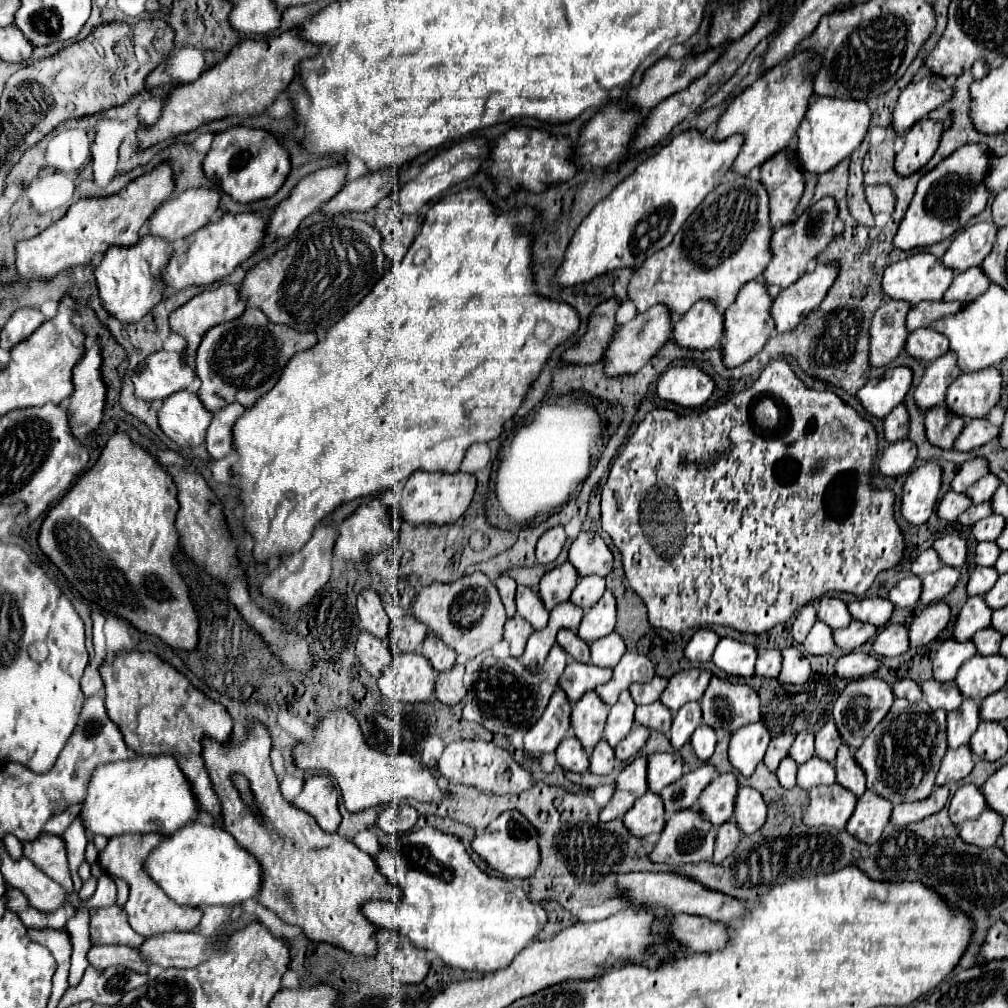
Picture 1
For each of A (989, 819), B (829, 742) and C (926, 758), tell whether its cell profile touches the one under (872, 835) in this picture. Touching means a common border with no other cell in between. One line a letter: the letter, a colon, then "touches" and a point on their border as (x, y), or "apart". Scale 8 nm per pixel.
A: apart
B: apart
C: touches (881, 796)

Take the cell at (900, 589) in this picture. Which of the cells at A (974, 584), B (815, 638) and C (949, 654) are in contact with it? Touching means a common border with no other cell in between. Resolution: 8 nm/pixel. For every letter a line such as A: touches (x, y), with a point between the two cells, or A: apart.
A: apart
B: apart
C: apart

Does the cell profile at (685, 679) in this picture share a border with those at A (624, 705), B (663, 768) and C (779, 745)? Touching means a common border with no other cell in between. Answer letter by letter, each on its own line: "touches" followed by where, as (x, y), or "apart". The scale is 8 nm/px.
A: apart
B: apart
C: apart

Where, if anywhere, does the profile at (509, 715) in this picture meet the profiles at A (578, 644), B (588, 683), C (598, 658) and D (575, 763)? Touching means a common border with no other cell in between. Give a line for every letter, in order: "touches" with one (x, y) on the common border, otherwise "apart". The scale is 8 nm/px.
A: touches (563, 649)
B: touches (563, 672)
C: apart
D: apart

